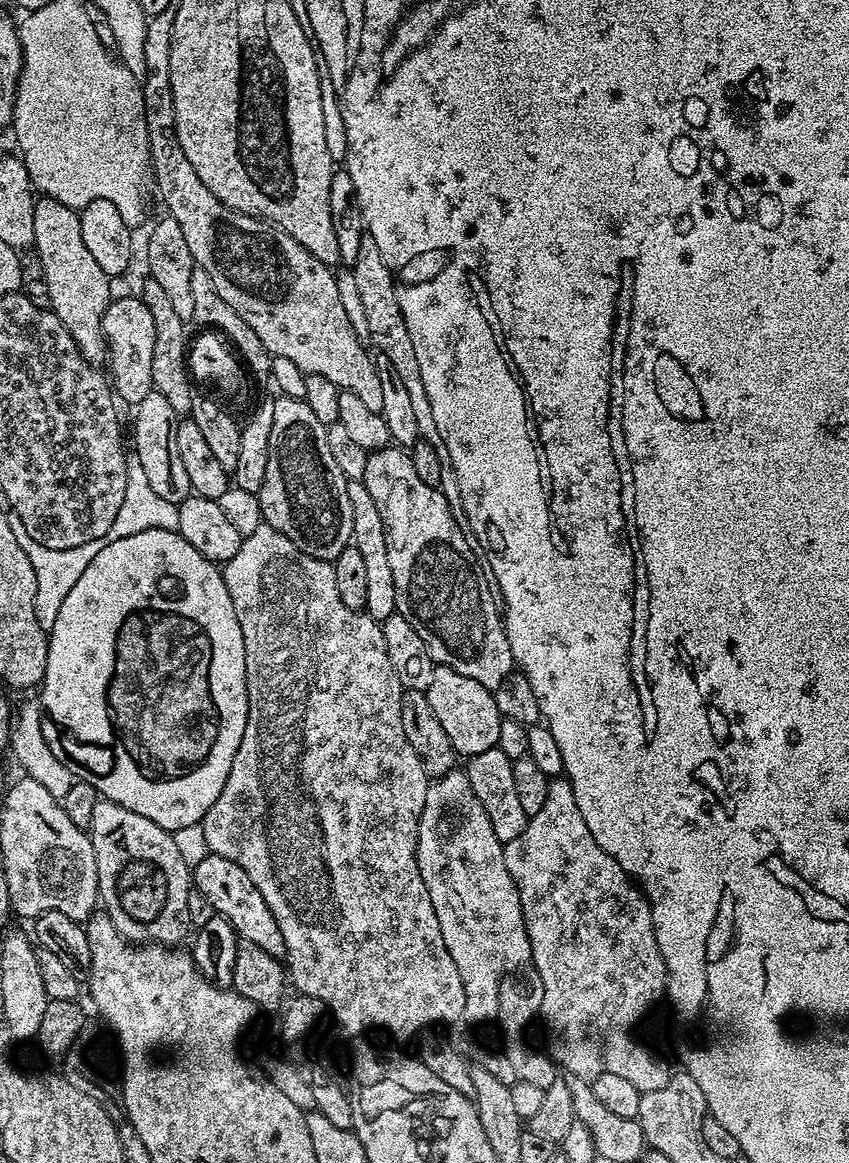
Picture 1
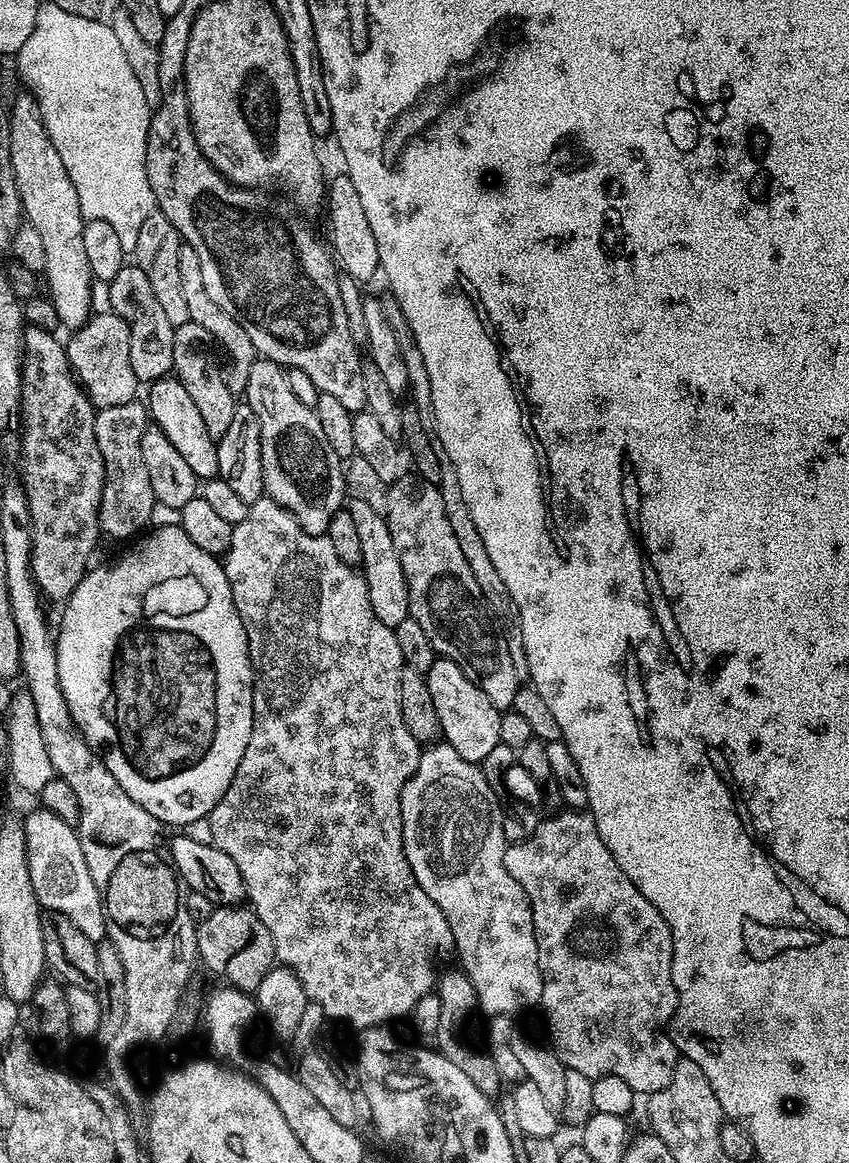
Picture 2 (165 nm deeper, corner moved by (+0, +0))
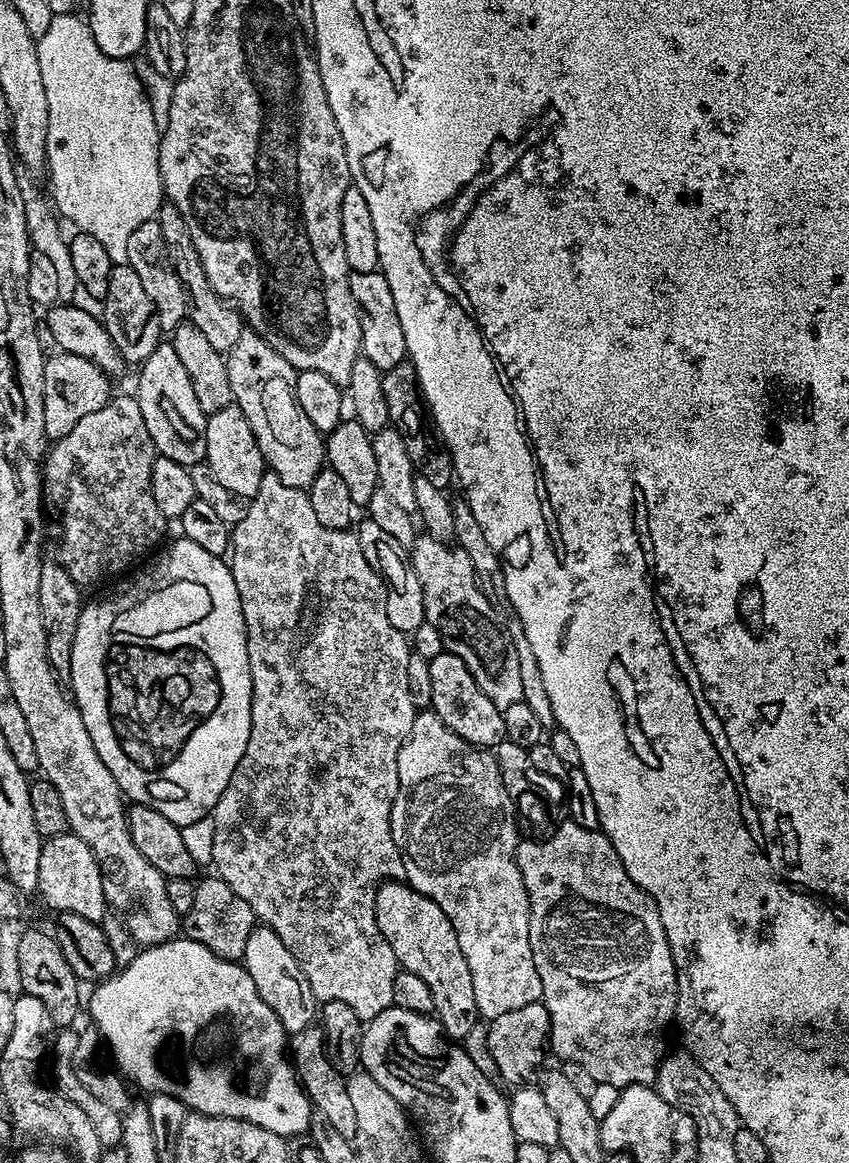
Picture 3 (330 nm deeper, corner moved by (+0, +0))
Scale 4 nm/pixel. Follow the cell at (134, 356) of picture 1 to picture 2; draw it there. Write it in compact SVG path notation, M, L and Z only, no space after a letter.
M113 311L97 312L89 316L88 321L69 336L72 337L66 340L68 361L72 363L72 371L76 373L76 379L87 392L93 408L99 410L110 406L122 406L126 402L137 399L138 381L134 374L134 366L130 366L130 330L121 316L117 316Z

